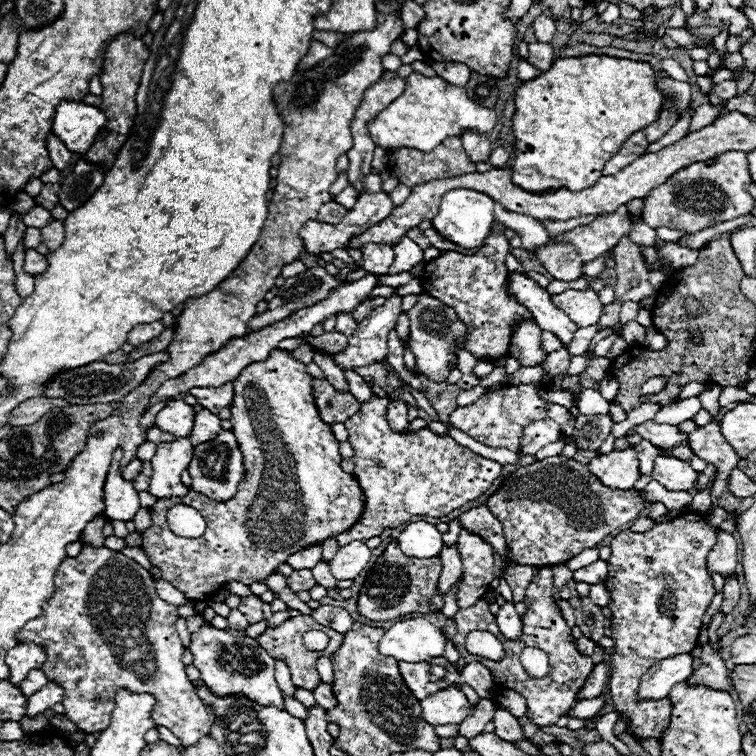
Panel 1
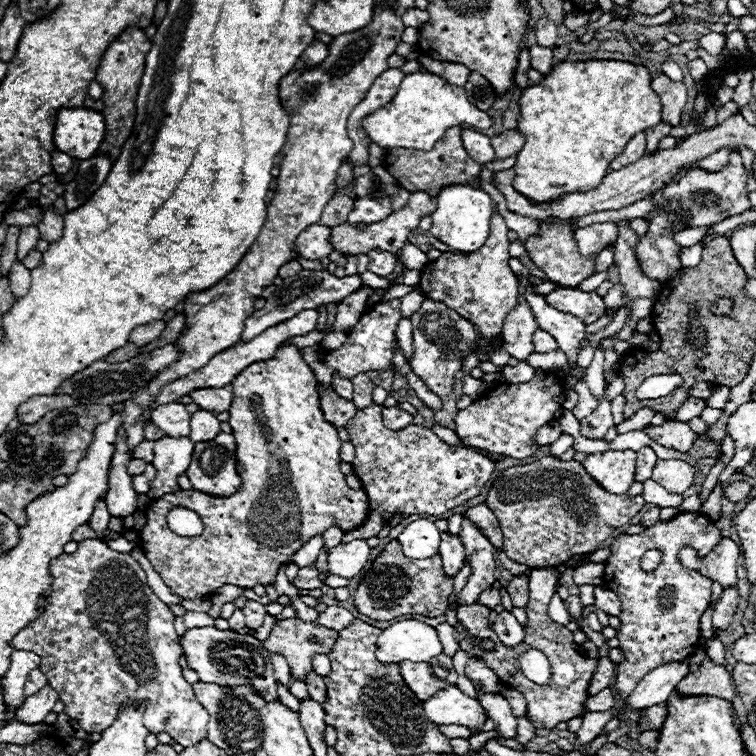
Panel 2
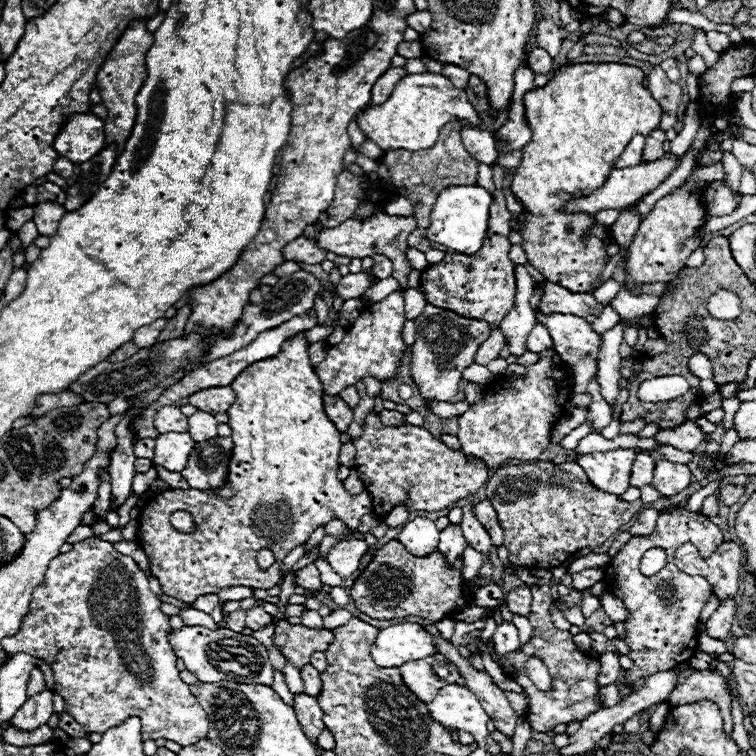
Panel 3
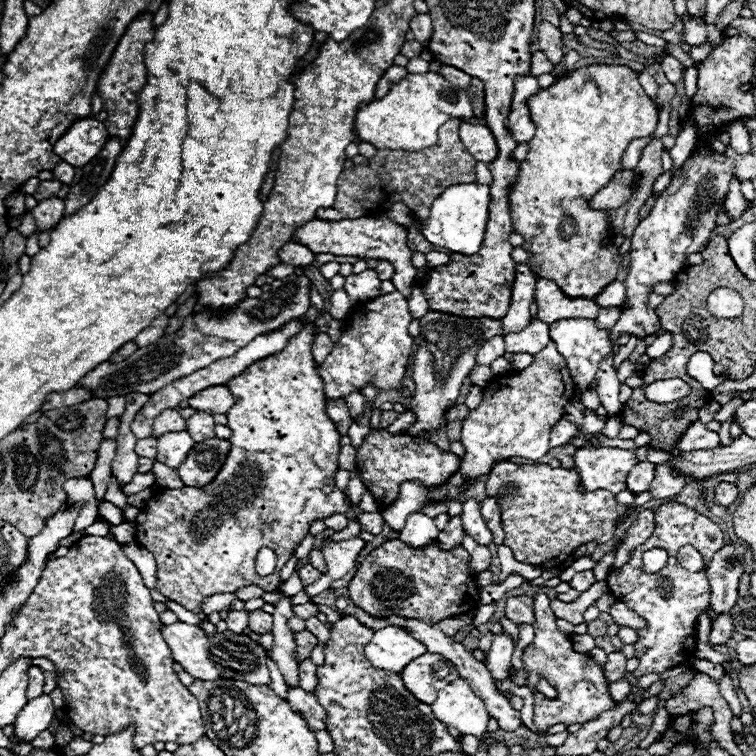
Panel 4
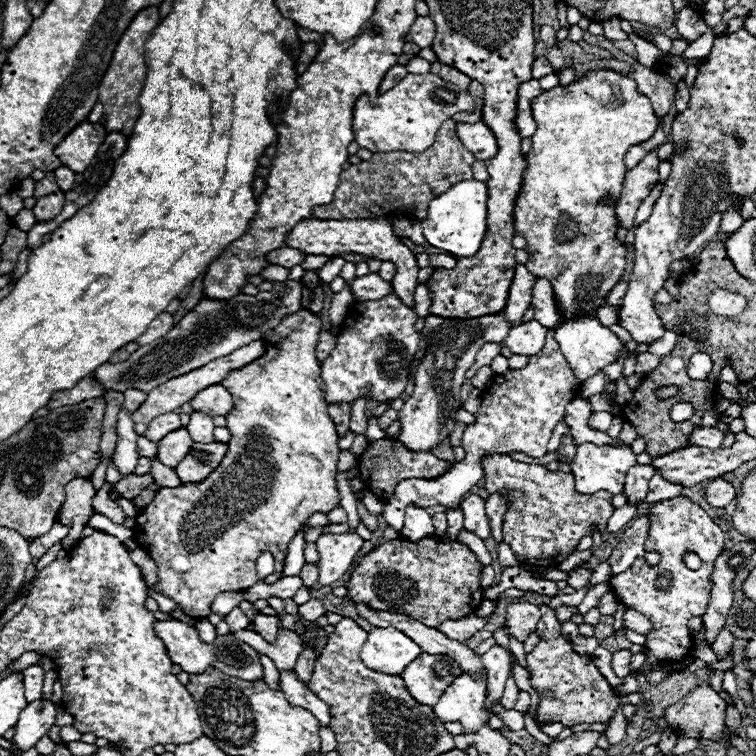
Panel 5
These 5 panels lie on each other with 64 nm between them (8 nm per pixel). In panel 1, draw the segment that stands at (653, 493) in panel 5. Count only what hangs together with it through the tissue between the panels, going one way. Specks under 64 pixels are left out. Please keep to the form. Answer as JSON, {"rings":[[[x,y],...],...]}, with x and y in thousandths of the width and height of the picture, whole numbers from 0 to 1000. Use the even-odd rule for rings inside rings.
{"rings":[[[870,603],[865,622],[862,622],[862,630],[884,648],[910,648],[921,638],[923,624],[915,622],[913,614],[905,614],[902,608]]]}

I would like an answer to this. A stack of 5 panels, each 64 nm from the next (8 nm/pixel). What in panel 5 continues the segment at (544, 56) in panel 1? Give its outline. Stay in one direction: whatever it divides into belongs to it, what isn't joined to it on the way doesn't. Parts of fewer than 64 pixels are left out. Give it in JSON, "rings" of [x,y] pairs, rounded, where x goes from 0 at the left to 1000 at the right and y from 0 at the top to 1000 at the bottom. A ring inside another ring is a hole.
{"rings":[[[709,74],[706,77],[706,85],[704,85],[704,103],[717,103],[717,101],[722,101],[722,98],[730,98],[733,95],[733,90],[725,85],[725,79],[720,77],[720,74]]]}

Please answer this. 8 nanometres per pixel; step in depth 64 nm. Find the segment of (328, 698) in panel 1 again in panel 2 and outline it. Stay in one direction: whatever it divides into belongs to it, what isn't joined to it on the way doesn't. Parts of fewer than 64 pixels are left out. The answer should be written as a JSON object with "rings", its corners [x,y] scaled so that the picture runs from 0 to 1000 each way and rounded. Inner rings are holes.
{"rings":[[[410,889],[410,897],[407,897],[405,907],[407,907],[407,915],[410,915],[413,926],[418,926],[423,931],[429,931],[434,926],[434,921],[431,921],[431,905],[429,905],[429,899],[418,889]]]}

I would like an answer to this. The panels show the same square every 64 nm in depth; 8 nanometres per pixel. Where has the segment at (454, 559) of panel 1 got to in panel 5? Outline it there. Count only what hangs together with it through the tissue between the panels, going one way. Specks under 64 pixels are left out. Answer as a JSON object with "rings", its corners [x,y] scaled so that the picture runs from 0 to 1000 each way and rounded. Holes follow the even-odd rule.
{"rings":[[[606,672],[606,675],[593,675],[590,677],[590,683],[593,683],[593,701],[585,706],[585,712],[587,714],[603,714],[606,712],[606,704],[611,701],[611,688],[614,688],[614,680],[611,680],[611,675]]]}

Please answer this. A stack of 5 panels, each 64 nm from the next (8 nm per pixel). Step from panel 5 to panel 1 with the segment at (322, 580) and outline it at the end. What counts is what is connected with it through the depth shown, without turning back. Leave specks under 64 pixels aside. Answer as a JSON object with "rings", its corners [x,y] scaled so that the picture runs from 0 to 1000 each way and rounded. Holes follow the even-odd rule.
{"rings":[[[466,717],[460,722],[450,722],[434,749],[444,767],[468,767],[484,751],[489,735],[492,728],[481,717]]]}

